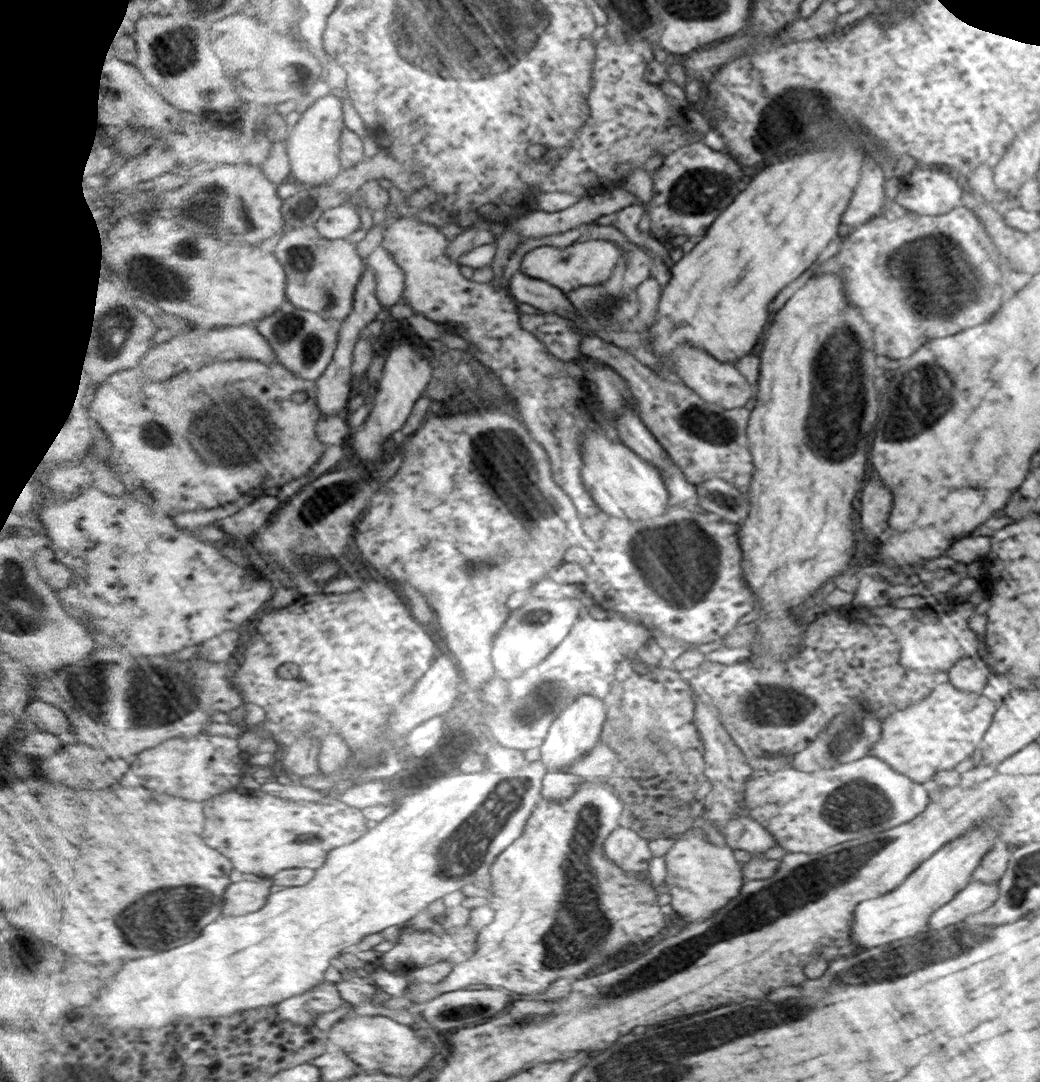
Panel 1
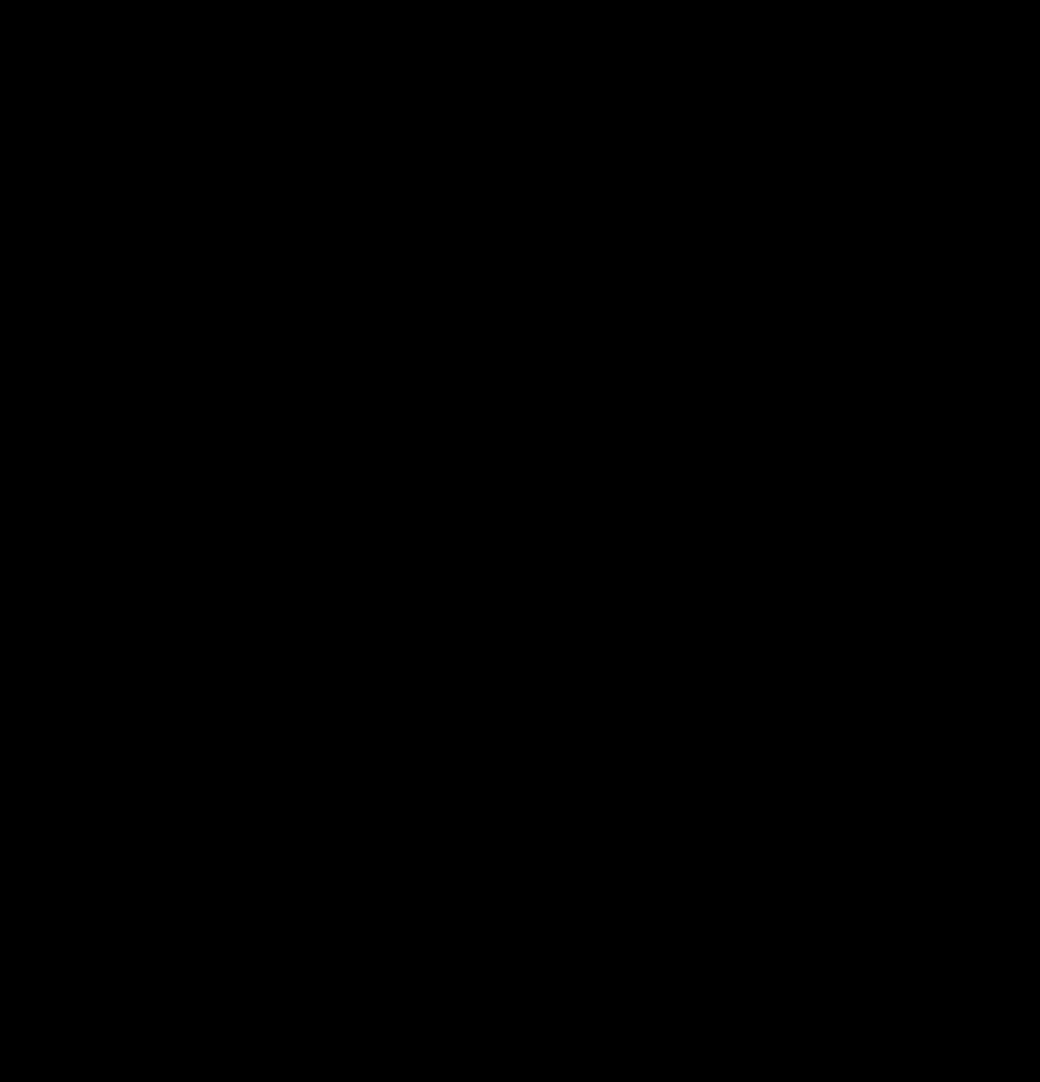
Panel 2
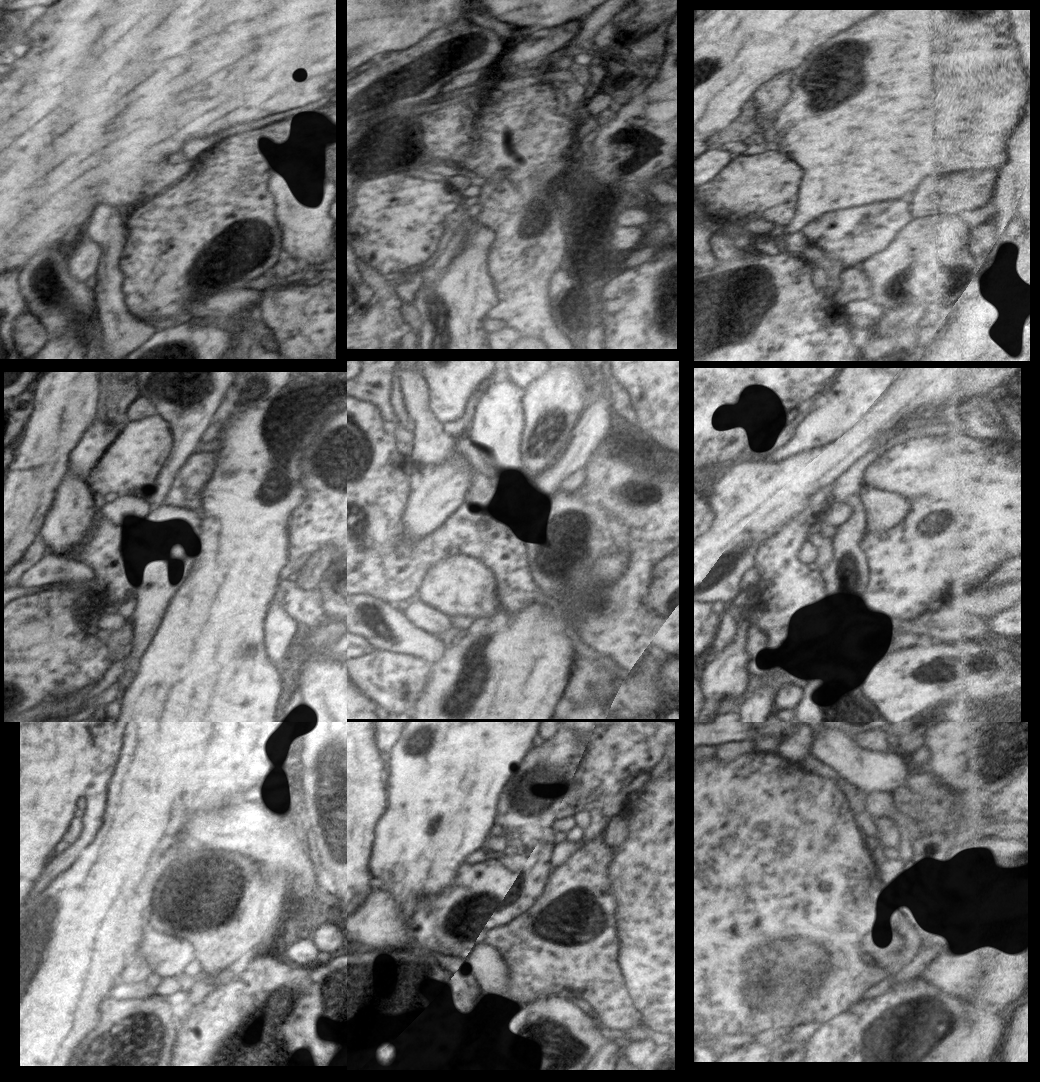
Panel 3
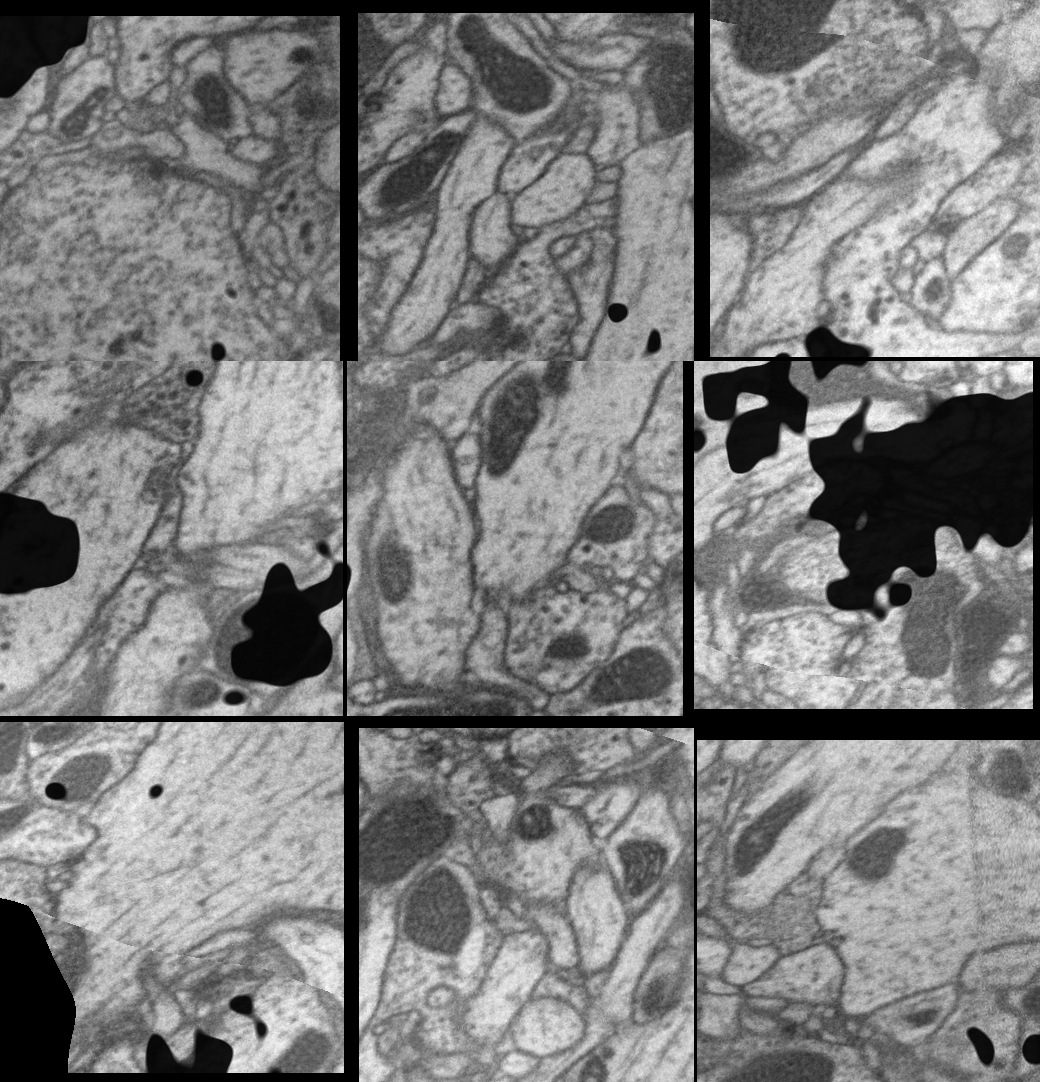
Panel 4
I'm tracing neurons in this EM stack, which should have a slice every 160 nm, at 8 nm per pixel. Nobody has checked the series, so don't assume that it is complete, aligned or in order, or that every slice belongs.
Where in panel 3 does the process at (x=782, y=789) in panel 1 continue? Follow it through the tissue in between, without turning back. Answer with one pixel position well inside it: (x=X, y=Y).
(x=186, y=385)

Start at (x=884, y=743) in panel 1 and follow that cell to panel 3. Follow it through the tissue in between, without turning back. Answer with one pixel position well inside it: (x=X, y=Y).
(x=134, y=462)

